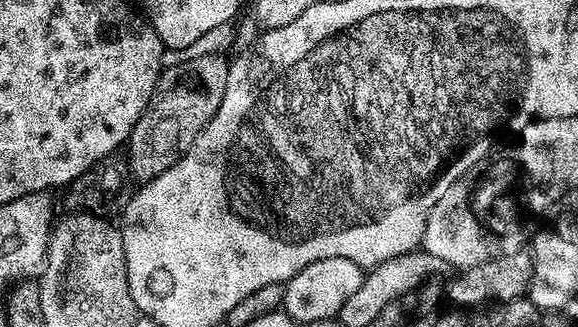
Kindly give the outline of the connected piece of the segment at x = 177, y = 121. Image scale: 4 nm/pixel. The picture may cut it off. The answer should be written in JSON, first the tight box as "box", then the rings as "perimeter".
{"box":[125,54,228,184],"perimeter":[[[222,54],[195,57],[181,65],[164,66],[153,97],[141,113],[125,144],[127,170],[132,180],[145,184],[169,169],[197,141],[225,97],[228,60]]]}

